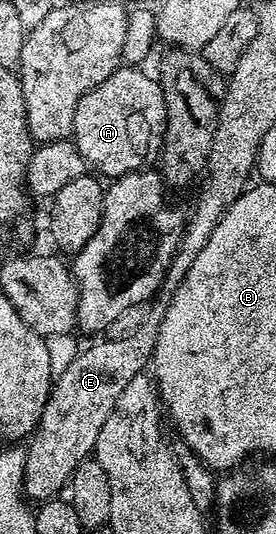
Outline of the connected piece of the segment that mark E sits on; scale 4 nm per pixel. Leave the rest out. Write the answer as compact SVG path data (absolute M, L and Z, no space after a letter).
M155 306L151 322L142 319L141 324L125 336L104 337L103 342L93 343L88 350L80 349L69 368L54 379L41 420L35 425L35 432L26 443L28 446L25 446L27 459L23 465L23 492L32 503L56 497L59 489L70 483L76 468L92 457L97 436L101 436L101 428L105 420L109 420L109 412L113 412L121 392L125 392L125 384L129 384L133 376L144 373L154 359L159 339L155 333L155 322L164 320L163 306Z

